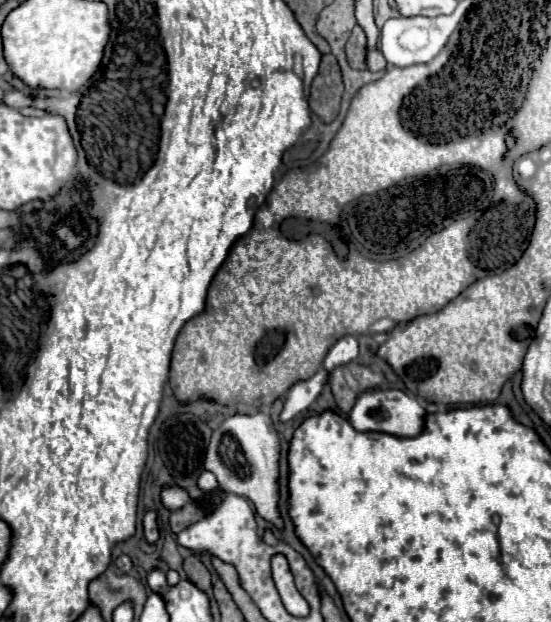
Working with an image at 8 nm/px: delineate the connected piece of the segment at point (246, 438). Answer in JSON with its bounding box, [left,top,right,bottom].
[204,412,284,530]

